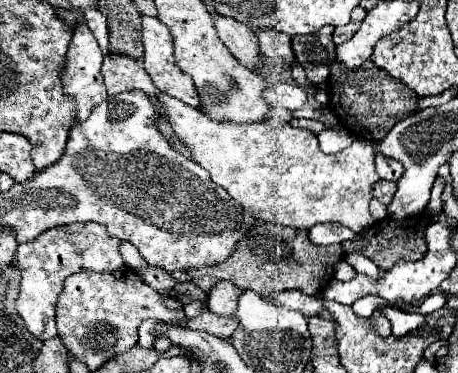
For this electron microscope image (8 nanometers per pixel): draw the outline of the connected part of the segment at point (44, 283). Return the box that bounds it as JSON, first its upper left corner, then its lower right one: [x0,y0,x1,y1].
[16,223,124,341]

